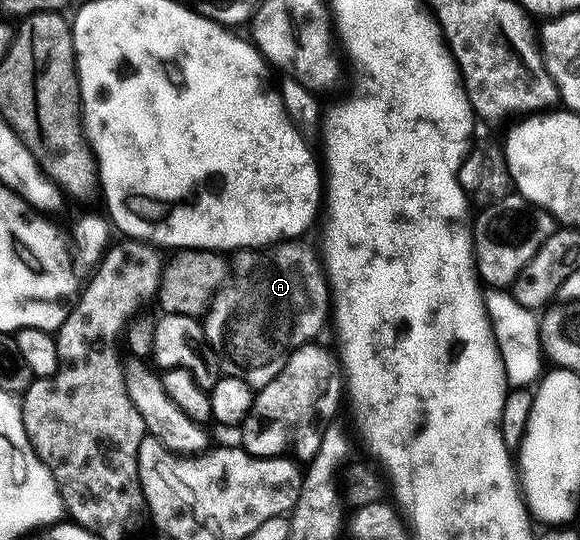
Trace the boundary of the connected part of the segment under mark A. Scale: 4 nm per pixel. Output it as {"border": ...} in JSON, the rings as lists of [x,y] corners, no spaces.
{"border":[[[302,239],[280,240],[276,243],[266,245],[262,248],[241,248],[234,253],[235,257],[230,257],[229,271],[226,280],[215,291],[215,296],[212,297],[207,306],[205,315],[202,317],[201,323],[203,333],[207,335],[207,347],[213,349],[215,358],[219,362],[220,369],[226,375],[233,378],[241,378],[253,390],[264,388],[269,382],[273,382],[273,378],[277,378],[277,374],[281,374],[281,370],[285,366],[285,362],[294,352],[300,348],[302,344],[312,343],[316,339],[315,336],[323,328],[323,323],[328,323],[329,320],[329,289],[327,287],[327,278],[323,271],[323,265],[320,257],[307,244],[302,244]]]}

